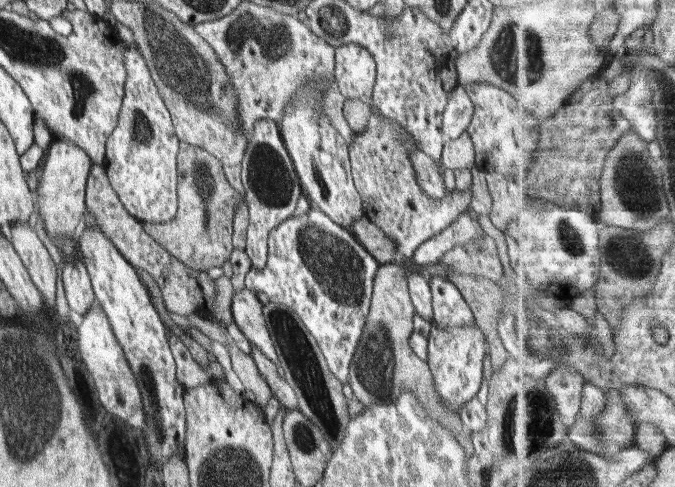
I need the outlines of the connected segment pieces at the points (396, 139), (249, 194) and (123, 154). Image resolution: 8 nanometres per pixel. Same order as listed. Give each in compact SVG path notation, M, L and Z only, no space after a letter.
M372 111L367 129L364 132L356 132L353 142L348 146L353 182L362 198L364 216L396 243L396 253L398 257L402 257L401 263L410 264L416 249L456 222L461 216L460 210L440 210L440 200L428 197L420 189L409 159L419 148L415 146L411 134L388 117L382 114L377 116Z
M260 119L253 123L242 159L241 182L246 196L249 222L244 251L251 260L251 266L261 270L267 261L269 234L286 219L304 216L310 210L310 203L303 195L292 159L284 146L279 125L273 120Z
M125 44L126 69L124 96L118 122L107 138L105 169L110 186L128 214L150 223L170 222L177 214L177 154L179 138L171 114L162 100L147 64L133 46Z

